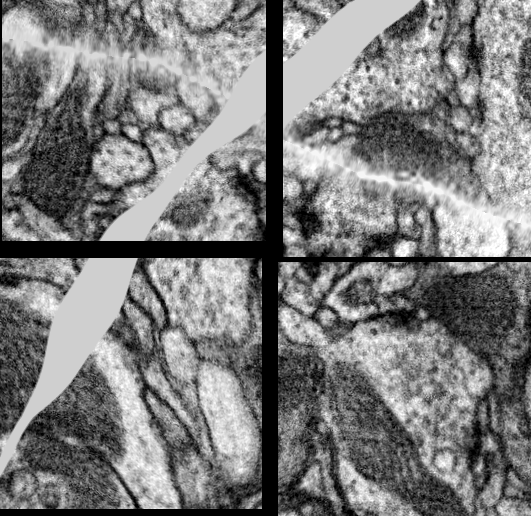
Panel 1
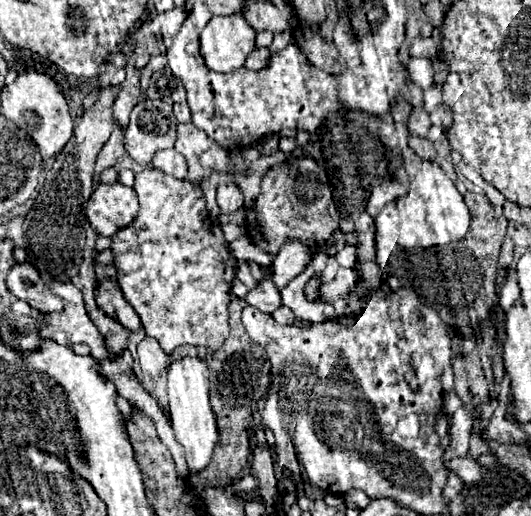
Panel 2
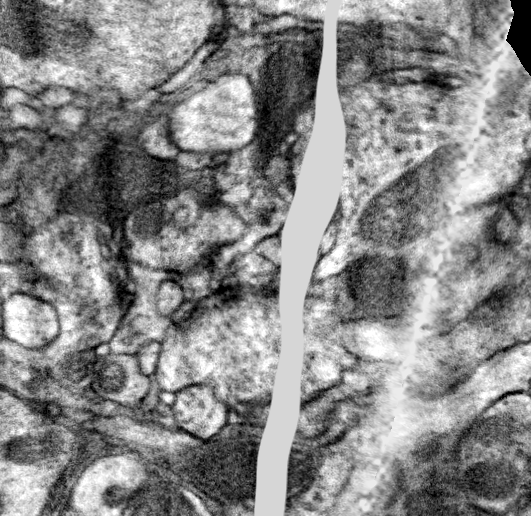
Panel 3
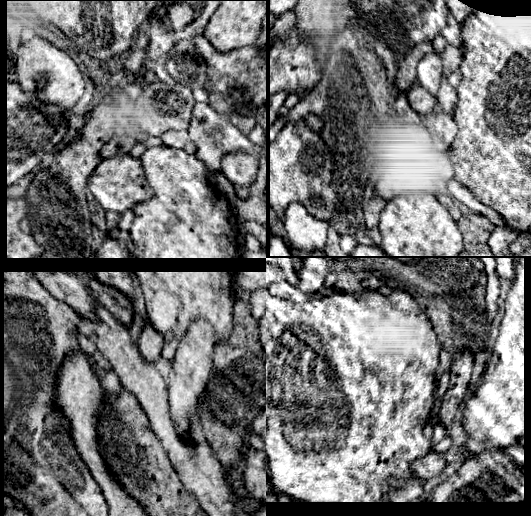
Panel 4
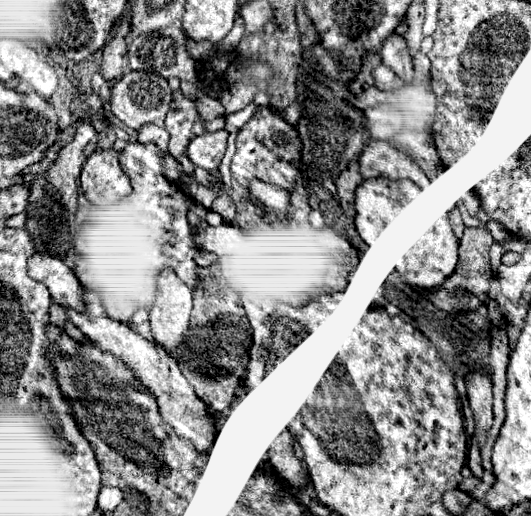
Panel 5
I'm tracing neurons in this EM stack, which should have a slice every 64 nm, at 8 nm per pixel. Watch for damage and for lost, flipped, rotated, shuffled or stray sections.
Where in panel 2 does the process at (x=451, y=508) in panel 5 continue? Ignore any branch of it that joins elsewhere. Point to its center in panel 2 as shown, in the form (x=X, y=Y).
(x=466, y=468)

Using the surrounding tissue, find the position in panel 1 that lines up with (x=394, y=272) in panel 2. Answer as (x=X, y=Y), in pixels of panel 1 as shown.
(x=423, y=303)

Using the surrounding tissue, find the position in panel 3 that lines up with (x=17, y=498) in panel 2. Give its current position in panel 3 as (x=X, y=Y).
(x=518, y=473)

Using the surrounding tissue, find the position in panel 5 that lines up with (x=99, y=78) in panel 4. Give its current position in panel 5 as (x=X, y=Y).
(x=75, y=74)

